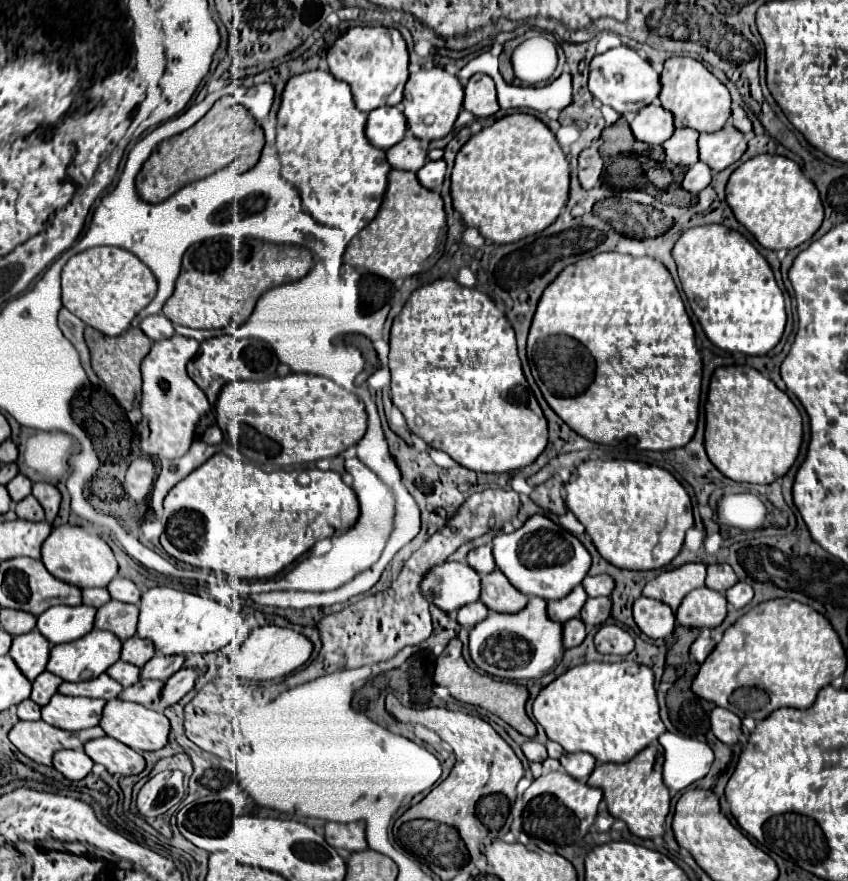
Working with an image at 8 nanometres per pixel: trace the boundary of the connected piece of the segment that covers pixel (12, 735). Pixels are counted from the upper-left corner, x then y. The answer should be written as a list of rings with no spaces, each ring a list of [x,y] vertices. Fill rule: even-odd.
[[[19,721],[9,731],[9,741],[31,761],[39,765],[51,765],[53,755],[61,749],[83,749],[89,739],[103,737],[101,727],[83,731],[65,731],[47,725],[45,721]]]

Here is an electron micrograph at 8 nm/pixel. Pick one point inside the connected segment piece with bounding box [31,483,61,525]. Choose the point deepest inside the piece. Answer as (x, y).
(47, 495)

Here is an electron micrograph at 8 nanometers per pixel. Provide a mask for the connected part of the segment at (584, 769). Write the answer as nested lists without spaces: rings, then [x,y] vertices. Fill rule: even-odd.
[[[565,753],[559,761],[563,769],[575,779],[585,779],[595,769],[595,757],[589,753]]]

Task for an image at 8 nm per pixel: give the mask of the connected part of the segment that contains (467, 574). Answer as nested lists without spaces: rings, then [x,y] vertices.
[[[445,561],[435,565],[423,579],[423,593],[443,611],[457,611],[459,607],[473,603],[481,593],[481,579],[467,563]]]

